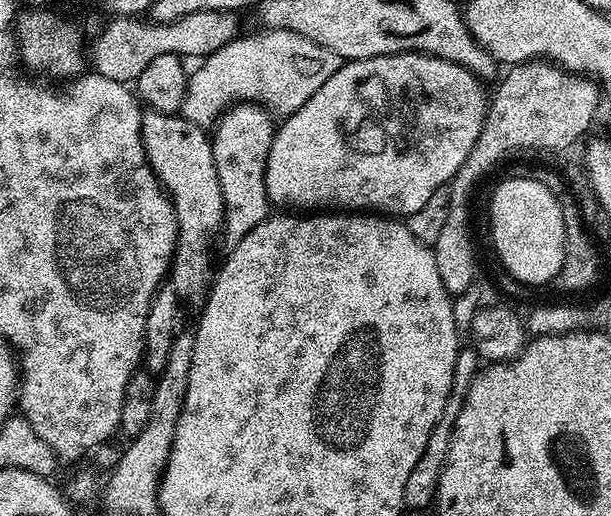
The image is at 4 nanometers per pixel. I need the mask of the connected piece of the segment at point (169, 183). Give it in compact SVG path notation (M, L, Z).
M148 111L142 116L142 143L144 158L163 185L176 212L176 249L172 252L170 283L181 303L199 306L208 296L210 282L214 277L212 252L216 249L216 240L221 240L224 227L222 187L218 183L218 171L214 167L214 151L209 134L201 126L187 121L183 115Z

